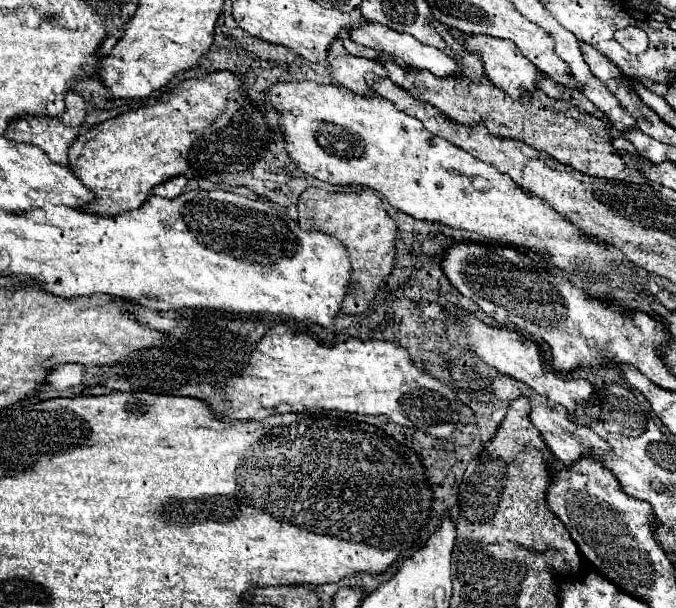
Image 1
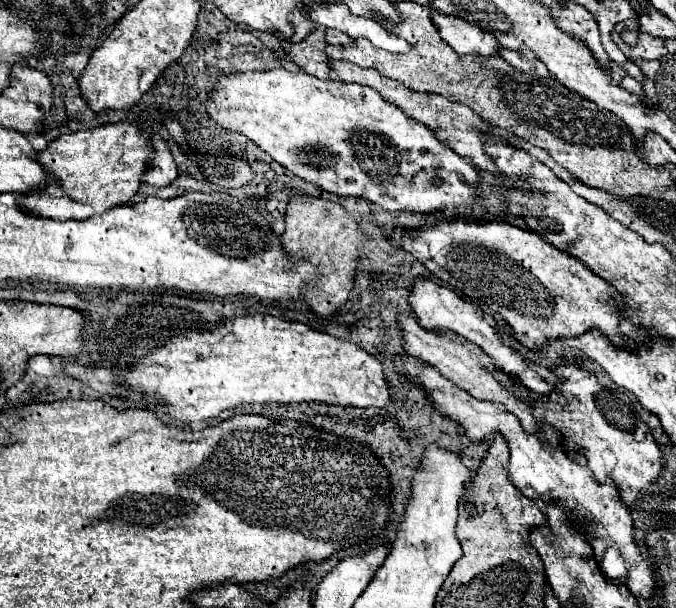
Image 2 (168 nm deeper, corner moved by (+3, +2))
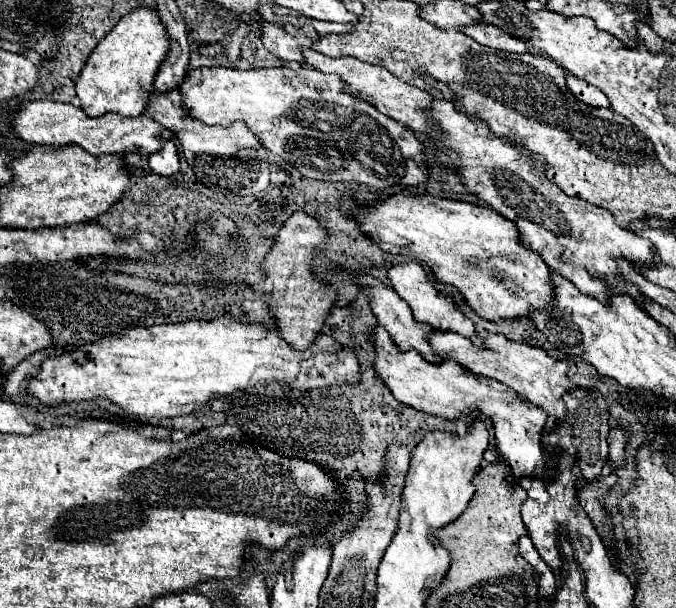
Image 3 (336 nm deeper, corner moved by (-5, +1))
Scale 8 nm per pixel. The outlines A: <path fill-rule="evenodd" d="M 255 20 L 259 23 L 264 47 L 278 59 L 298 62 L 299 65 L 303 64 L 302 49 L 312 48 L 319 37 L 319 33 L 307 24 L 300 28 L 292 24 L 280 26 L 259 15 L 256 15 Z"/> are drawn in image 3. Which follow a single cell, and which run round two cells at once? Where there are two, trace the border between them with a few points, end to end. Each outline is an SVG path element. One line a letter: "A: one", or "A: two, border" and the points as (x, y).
A: one

